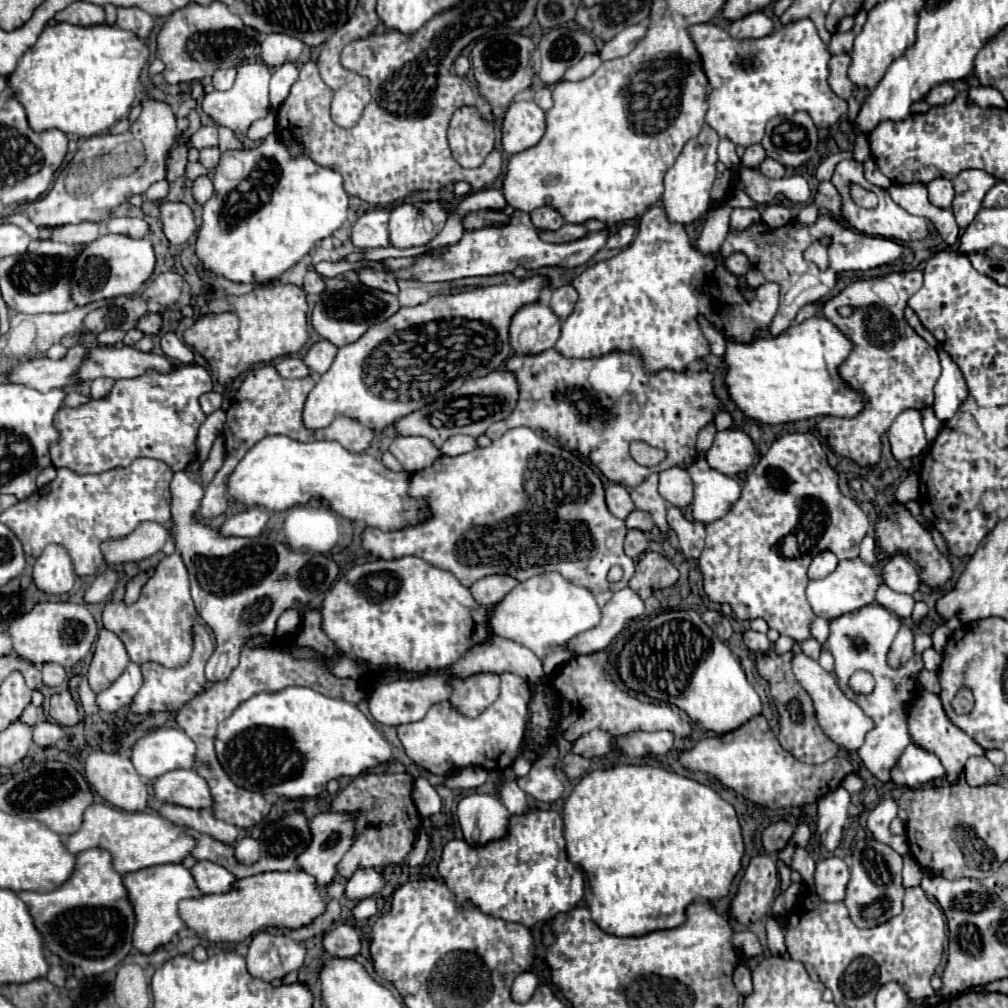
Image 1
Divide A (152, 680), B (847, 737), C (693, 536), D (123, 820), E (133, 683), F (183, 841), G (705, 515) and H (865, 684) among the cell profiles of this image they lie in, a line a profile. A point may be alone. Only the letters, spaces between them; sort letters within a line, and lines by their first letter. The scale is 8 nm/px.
A
B
C
D F
E
G
H

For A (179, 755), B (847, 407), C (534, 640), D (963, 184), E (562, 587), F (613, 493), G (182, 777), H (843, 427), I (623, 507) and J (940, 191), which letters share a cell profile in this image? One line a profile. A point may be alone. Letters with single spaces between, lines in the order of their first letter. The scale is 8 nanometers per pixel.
A
B
C E
D
F I
G
H
J

